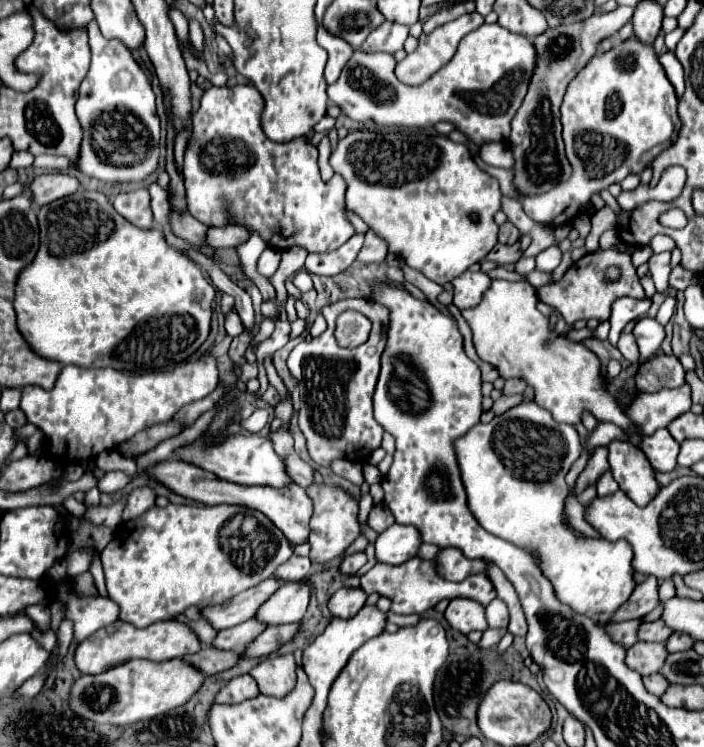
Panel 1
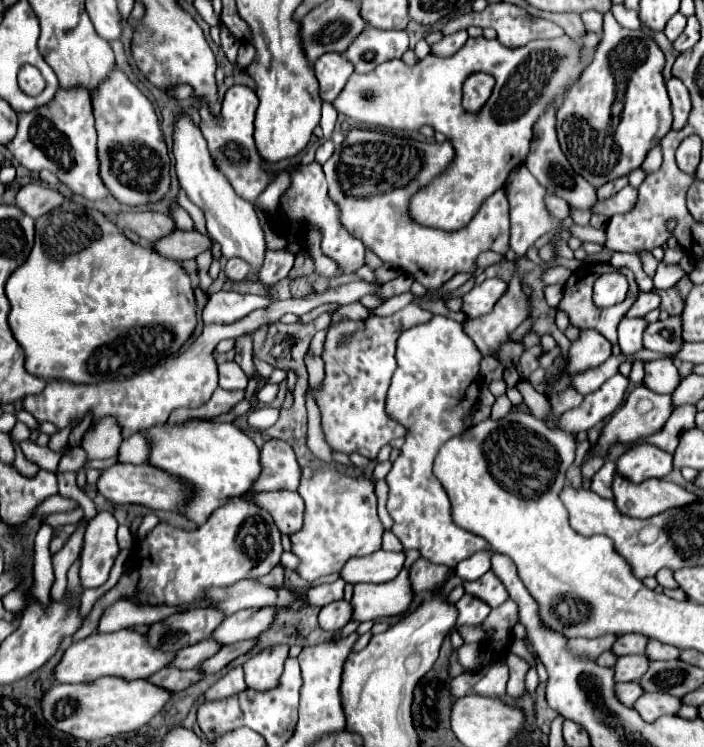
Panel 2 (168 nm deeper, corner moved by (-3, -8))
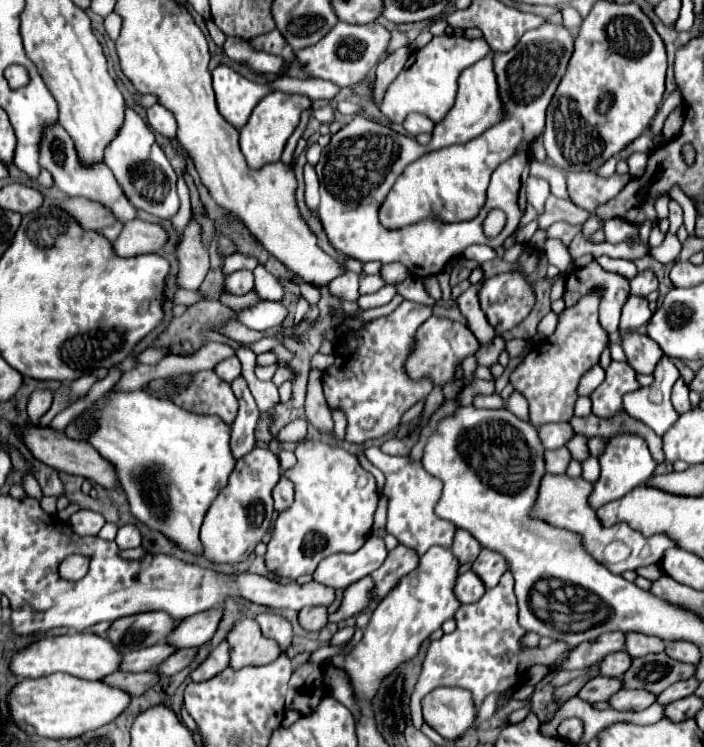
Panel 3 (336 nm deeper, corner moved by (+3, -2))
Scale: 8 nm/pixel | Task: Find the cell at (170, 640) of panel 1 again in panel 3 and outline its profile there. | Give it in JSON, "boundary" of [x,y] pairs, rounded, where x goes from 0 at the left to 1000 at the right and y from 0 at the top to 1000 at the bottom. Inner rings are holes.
{"boundary":[[[116,845],[116,847],[74,853],[74,855],[60,853],[43,861],[40,866],[28,869],[26,874],[20,874],[11,893],[14,893],[14,901],[31,909],[40,909],[40,906],[54,909],[74,901],[97,901],[102,906],[114,906],[122,912],[142,912],[145,906],[168,898],[168,885],[170,885],[170,874],[162,869],[162,863],[156,863],[156,858],[151,858],[151,853],[139,853],[128,845]]]}

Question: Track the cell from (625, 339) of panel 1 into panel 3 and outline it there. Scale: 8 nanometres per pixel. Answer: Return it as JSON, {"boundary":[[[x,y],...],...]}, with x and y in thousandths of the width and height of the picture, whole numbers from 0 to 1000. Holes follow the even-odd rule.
{"boundary":[[[895,395],[886,414],[884,414],[884,427],[881,427],[881,440],[884,443],[903,443],[909,435],[923,430],[926,416],[920,414],[920,400]]]}

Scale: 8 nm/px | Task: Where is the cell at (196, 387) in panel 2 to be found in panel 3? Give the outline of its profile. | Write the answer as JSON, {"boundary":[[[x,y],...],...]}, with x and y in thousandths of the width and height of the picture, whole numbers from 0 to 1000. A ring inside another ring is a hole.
{"boundary":[[[63,521],[63,523],[48,523],[43,537],[40,537],[40,561],[43,566],[54,566],[57,558],[71,548],[74,542],[74,523]]]}

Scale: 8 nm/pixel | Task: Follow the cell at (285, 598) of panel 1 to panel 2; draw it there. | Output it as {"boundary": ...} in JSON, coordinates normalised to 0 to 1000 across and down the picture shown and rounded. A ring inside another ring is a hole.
{"boundary":[[[395,813],[344,815],[321,826],[318,834],[310,839],[310,845],[301,850],[301,855],[318,863],[347,858],[347,855],[364,855],[369,847],[375,847],[389,837],[392,823],[395,823]]]}

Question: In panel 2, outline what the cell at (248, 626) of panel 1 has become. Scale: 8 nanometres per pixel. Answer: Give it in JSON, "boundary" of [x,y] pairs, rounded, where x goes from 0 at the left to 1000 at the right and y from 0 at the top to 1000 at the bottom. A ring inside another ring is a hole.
{"boundary":[[[293,855],[284,858],[273,866],[261,866],[253,871],[250,877],[250,888],[244,888],[244,893],[261,893],[261,896],[276,896],[284,893],[290,888],[290,882],[298,882],[301,877],[307,877],[318,863],[304,858],[304,855]]]}

